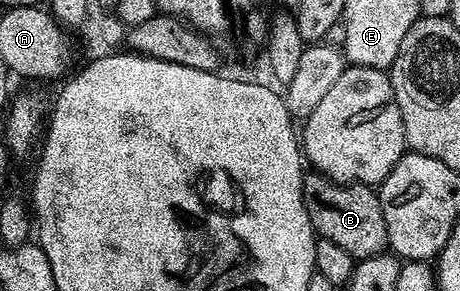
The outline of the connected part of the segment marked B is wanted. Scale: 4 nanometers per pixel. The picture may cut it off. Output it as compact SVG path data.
M316 172L306 173L301 183L307 216L320 237L339 244L339 248L344 248L346 252L351 252L354 260L370 258L386 249L389 240L387 224L383 220L381 199L374 187L362 186L360 182L332 182L324 174Z

